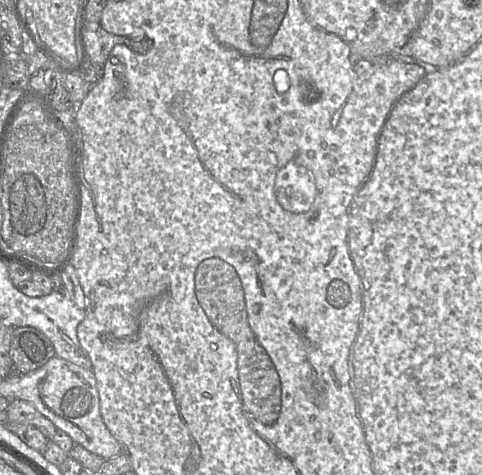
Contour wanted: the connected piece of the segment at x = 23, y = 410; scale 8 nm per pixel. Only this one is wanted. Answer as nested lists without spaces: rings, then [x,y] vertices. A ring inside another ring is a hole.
[[[21,399],[9,401],[5,423],[30,424],[49,440],[52,439],[57,430],[55,425],[41,414],[32,403]]]

